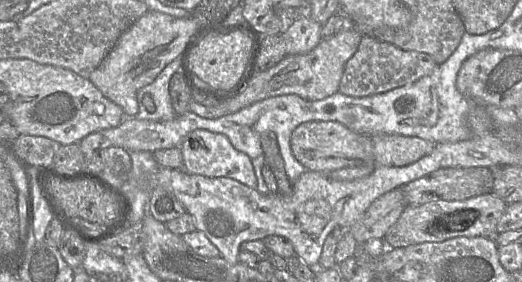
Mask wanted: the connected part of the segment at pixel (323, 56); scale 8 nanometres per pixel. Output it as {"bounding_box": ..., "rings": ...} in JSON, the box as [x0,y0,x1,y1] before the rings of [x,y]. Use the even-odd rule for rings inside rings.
{"bounding_box":[189,28,361,119],"rings":[[[353,28],[330,38],[321,39],[310,52],[297,55],[287,54],[272,68],[257,72],[241,92],[219,100],[215,106],[205,106],[192,99],[189,111],[204,118],[215,119],[273,96],[295,94],[311,101],[324,99],[338,91],[345,64],[356,52],[361,36],[360,32]]]}

